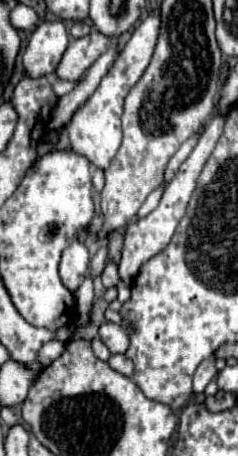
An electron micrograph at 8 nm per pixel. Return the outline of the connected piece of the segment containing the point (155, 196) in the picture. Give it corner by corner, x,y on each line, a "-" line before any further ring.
158,187
154,193
150,193
150,197
146,199
146,203
140,207
138,217
146,217
150,211
154,211
154,209
158,207
158,201
160,201
160,197
162,197
162,191
164,191
164,187

